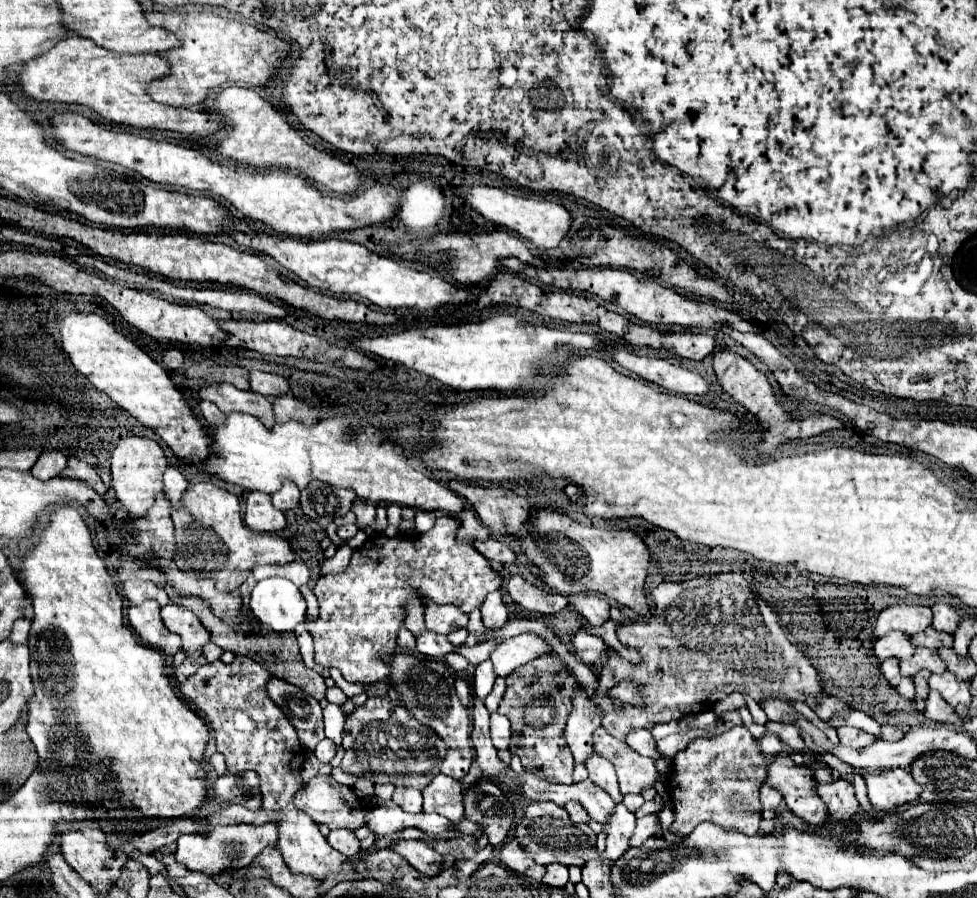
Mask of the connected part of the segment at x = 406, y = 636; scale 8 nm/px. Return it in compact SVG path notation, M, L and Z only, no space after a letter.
M402 626L397 636L397 645L401 648L408 648L402 650L414 650L416 646L416 639L412 633Z

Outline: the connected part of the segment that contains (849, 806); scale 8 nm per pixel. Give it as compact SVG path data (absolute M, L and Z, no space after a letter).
M833 780L827 784L817 784L817 794L825 802L827 812L841 822L849 822L855 814L859 814L859 804L853 792L853 786L845 780Z

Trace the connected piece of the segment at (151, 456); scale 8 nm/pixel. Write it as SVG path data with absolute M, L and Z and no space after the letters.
M127 436L123 438L111 456L111 478L113 478L113 490L117 500L133 514L133 516L145 516L147 510L153 506L155 494L163 492L161 484L161 474L169 466L161 446L155 440L149 438L137 438L137 436Z

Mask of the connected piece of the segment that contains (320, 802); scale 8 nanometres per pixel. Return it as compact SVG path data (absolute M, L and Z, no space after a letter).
M317 776L309 784L305 784L295 794L295 806L297 810L311 816L317 824L327 824L329 828L359 828L365 824L363 810L367 808L367 802L359 800L349 786L343 786L333 780L333 776Z

